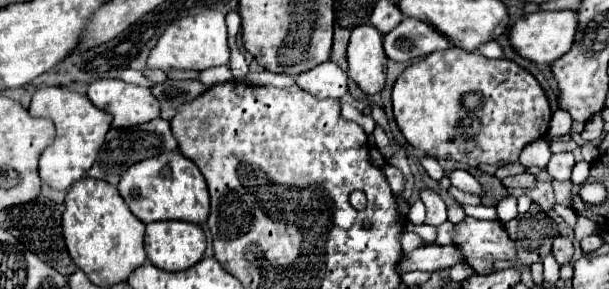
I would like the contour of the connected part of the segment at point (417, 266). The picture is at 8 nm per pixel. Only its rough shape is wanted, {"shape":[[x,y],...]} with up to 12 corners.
{"shape":[[425,245],[405,253],[399,271],[437,273],[465,263],[459,247]]}

